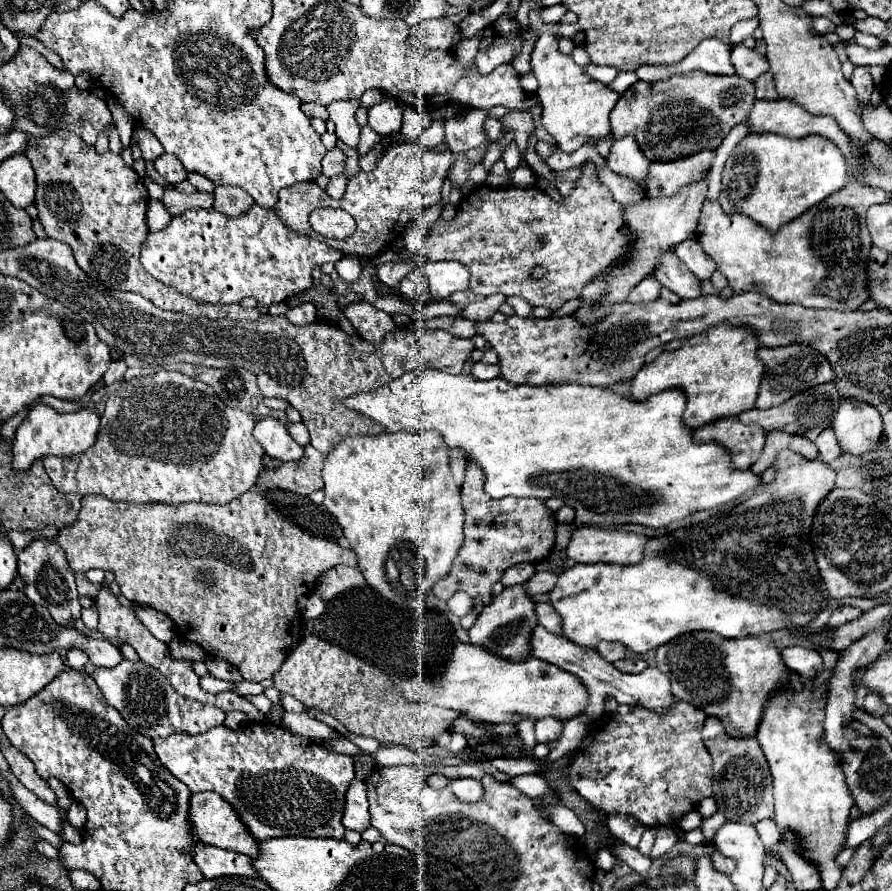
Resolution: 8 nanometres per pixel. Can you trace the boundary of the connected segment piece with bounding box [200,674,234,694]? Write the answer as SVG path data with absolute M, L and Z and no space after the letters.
M210 674L202 676L202 678L200 678L200 684L206 688L206 692L212 692L212 694L218 694L218 692L226 692L226 690L232 690L232 686L234 686L234 684L226 682L226 680L218 680L218 678L210 676Z

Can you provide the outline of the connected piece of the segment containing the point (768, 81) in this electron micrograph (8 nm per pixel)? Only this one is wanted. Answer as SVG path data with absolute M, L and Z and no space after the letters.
M765 72L755 80L755 96L759 100L775 100L779 98L776 86L774 86L772 72Z

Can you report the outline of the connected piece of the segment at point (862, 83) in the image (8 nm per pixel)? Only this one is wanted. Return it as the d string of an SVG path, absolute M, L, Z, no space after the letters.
M856 66L852 76L850 76L850 82L856 88L860 104L868 104L870 94L874 92L874 80L872 80L872 76L868 72L868 66Z

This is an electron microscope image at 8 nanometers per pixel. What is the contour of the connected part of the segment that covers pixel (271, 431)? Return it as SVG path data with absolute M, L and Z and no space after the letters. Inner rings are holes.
M264 418L264 420L256 422L254 438L256 438L256 442L260 442L264 452L276 460L300 460L300 456L304 452L304 448L298 446L290 438L288 428L274 418Z

